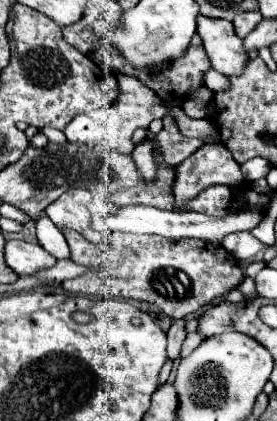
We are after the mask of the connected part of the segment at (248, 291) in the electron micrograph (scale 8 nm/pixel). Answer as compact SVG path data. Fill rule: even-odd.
M249 276L239 284L239 290L243 292L243 298L245 298L245 300L255 300L255 298L257 298L255 282L253 282L253 278L249 278Z

